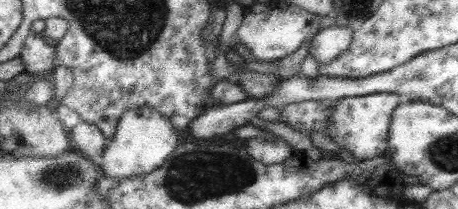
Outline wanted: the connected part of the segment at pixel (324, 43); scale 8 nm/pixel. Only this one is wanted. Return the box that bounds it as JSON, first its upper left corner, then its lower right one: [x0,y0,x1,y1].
[307,26,352,66]

